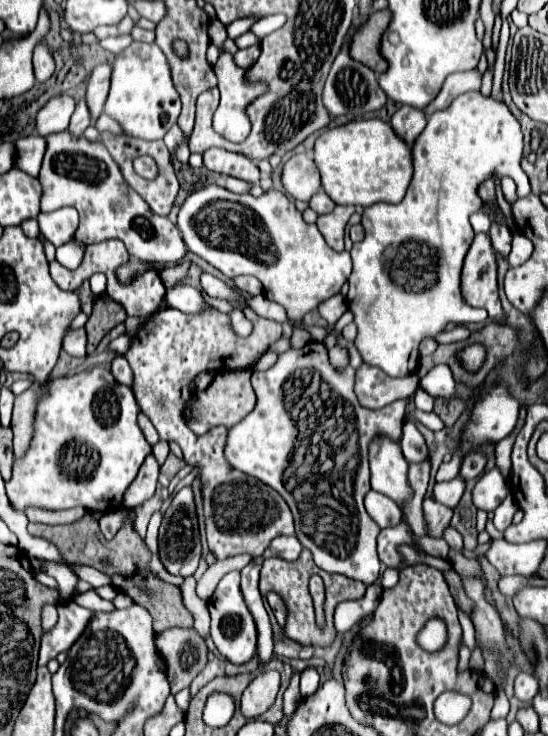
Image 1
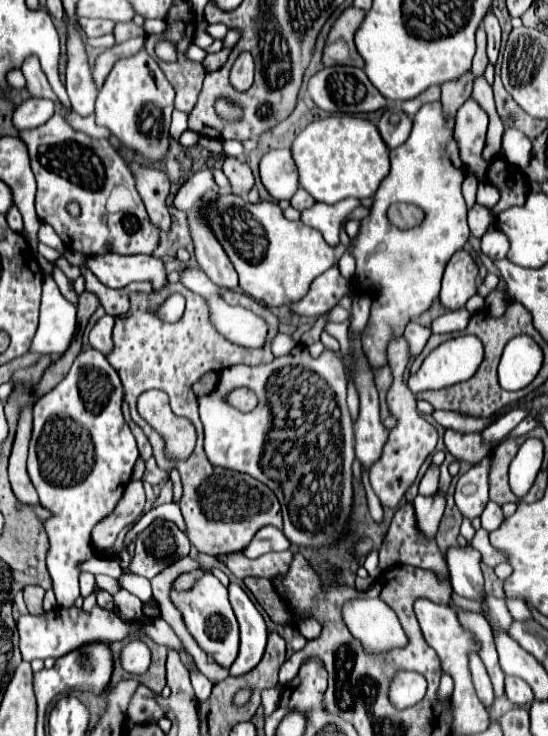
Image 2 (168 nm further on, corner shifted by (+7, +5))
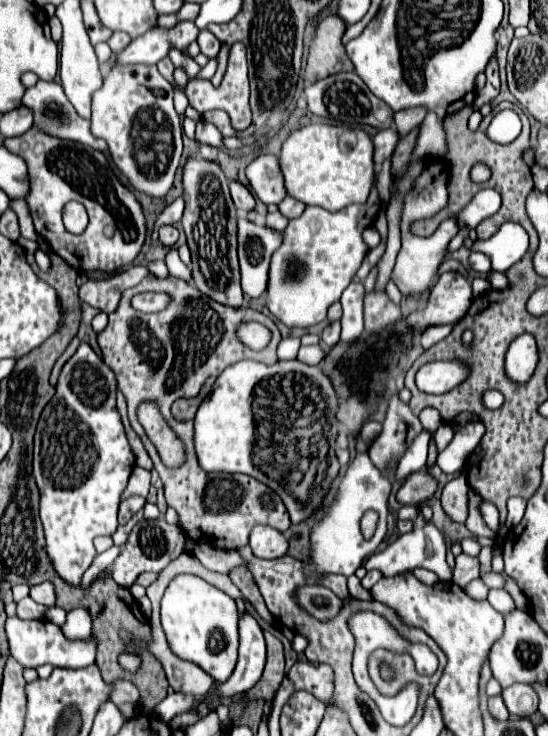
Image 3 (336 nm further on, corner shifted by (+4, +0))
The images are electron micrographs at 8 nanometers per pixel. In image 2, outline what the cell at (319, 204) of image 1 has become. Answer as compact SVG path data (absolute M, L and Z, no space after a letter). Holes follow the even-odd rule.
M297 189L297 193L289 199L289 203L291 203L291 207L295 207L297 211L303 211L303 209L311 207L311 205L315 203L315 199L311 199L311 195L307 195L307 191Z

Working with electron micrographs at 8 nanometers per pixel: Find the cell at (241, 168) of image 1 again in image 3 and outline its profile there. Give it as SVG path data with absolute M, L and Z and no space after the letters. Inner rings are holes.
M230 180L230 194L232 194L232 200L234 200L238 212L242 212L242 214L250 212L256 204L252 192L244 184L240 184L238 180Z

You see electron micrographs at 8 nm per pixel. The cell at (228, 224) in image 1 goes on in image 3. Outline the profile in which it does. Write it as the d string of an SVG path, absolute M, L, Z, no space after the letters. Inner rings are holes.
M238 218L238 258L242 290L250 298L260 298L268 290L268 270L272 254L282 246L284 234L268 226L258 226Z

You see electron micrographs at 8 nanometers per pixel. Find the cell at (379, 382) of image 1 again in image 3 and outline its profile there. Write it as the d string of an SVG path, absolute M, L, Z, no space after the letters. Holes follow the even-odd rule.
M358 454L350 468L346 470L346 476L340 484L340 492L336 502L328 508L324 518L314 526L310 540L312 540L312 562L306 566L306 572L322 572L322 574L354 574L364 560L376 550L376 546L386 536L386 516L388 516L388 496L390 496L392 484L382 478L382 474L374 468L368 454ZM374 510L378 512L378 526L370 540L366 540L360 532L360 520L362 516Z

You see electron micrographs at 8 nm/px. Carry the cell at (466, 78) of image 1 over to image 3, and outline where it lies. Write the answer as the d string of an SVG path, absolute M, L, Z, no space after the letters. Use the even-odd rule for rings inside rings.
M422 106L420 108L404 108L404 110L396 112L394 120L396 120L396 128L398 128L400 136L404 136L412 128L416 128L424 120L426 114L428 114L428 110L422 108Z

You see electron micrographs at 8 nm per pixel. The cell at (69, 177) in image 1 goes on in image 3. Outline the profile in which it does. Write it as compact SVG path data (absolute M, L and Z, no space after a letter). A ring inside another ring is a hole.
M32 128L16 138L6 138L4 146L26 160L30 174L30 196L26 204L34 228L60 258L78 272L92 268L102 268L106 272L120 270L138 258L146 242L146 216L134 190L118 180L104 152L80 142L62 140L40 128ZM70 200L82 202L88 210L90 224L84 234L70 234L62 224L62 208Z

